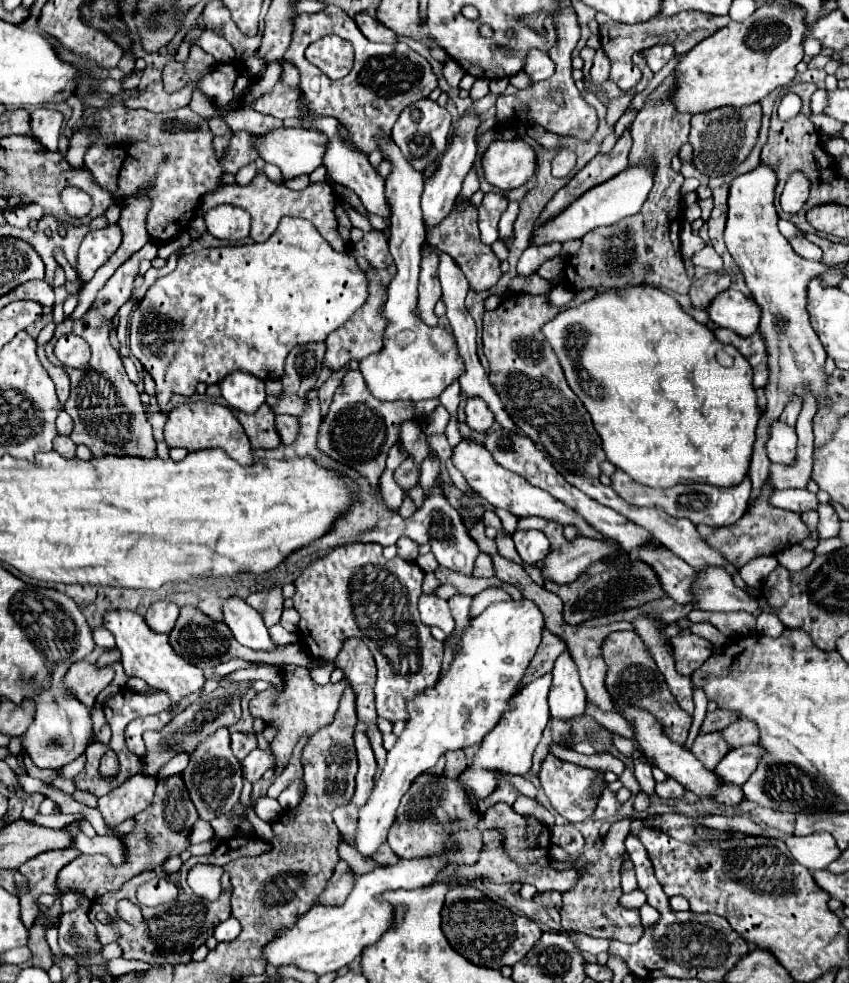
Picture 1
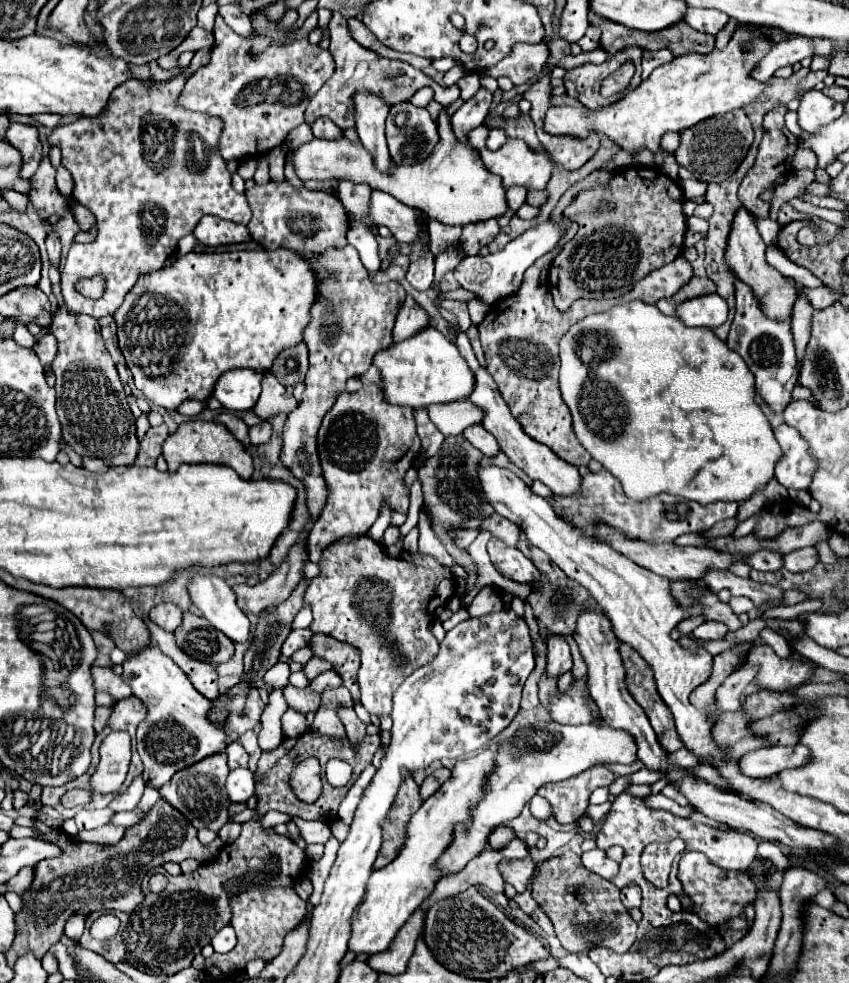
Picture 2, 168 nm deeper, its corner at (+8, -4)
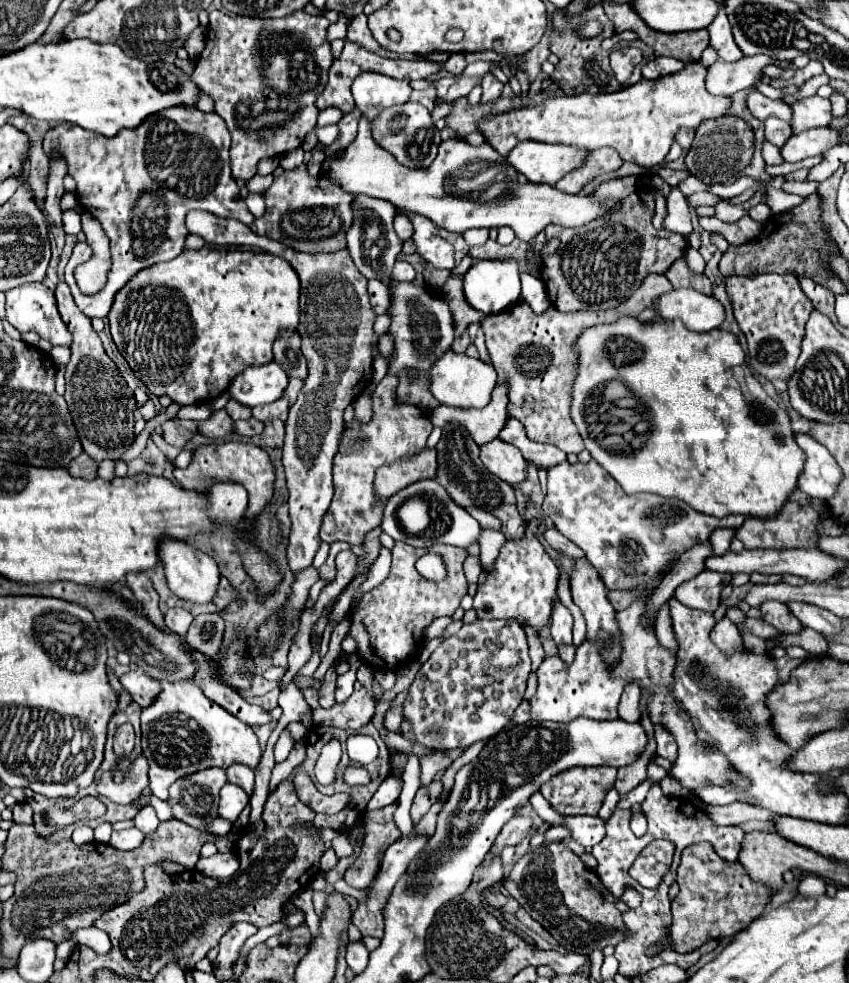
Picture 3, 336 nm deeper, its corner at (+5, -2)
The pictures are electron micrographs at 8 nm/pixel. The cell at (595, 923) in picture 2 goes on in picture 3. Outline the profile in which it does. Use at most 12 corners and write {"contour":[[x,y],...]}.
{"contour":[[562,842],[502,886],[568,952],[624,940],[616,898]]}

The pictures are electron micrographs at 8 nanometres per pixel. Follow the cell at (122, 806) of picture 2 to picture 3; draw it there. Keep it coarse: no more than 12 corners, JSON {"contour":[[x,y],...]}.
{"contour":[[140,754],[114,782],[114,770],[104,772],[98,794],[116,804],[140,798],[148,786],[148,762]]}

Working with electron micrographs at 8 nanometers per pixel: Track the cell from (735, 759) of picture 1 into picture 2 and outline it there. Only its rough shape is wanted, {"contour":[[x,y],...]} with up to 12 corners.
{"contour":[[803,746],[759,748],[739,758],[739,772],[769,778],[805,764]]}

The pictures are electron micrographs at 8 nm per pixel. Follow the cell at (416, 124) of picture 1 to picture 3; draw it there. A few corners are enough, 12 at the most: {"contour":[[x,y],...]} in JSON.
{"contour":[[416,102],[384,108],[372,138],[406,168],[428,168],[442,142]]}

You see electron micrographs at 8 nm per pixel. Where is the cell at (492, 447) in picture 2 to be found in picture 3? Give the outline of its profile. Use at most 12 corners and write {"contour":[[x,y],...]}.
{"contour":[[504,440],[480,446],[480,458],[508,484],[528,478],[522,452]]}

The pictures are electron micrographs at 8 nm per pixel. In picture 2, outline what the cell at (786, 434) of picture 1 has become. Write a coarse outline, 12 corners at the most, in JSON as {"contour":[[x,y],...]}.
{"contour":[[789,424],[773,434],[783,450],[775,478],[807,490],[817,468],[809,446]]}

